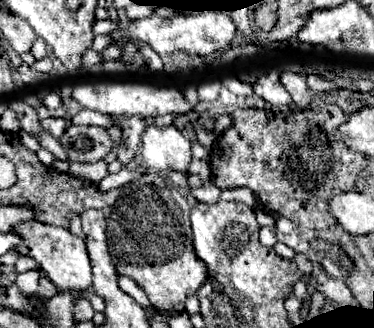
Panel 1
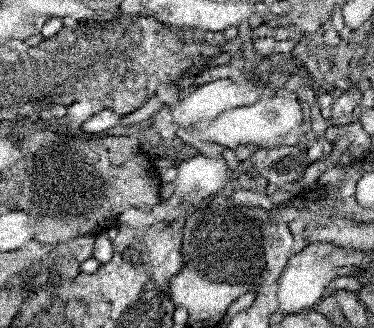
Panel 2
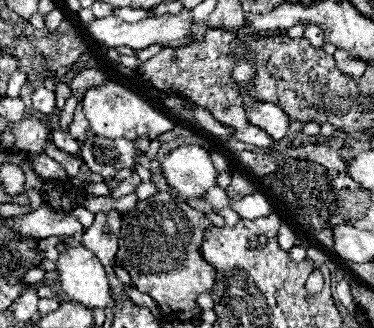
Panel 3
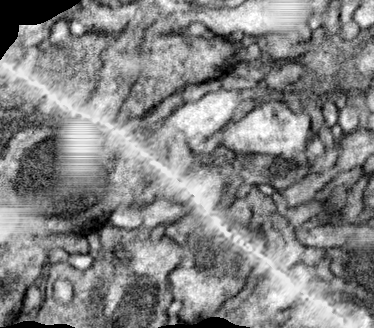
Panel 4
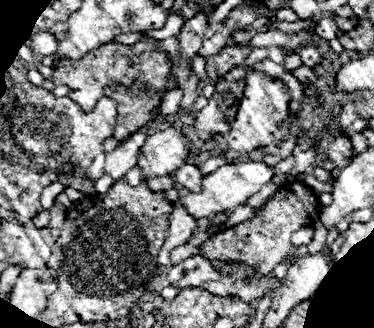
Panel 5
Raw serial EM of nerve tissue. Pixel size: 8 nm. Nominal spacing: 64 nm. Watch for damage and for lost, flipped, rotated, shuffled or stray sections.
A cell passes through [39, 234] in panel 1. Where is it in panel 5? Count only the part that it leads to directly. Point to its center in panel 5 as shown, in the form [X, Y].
[101, 16]

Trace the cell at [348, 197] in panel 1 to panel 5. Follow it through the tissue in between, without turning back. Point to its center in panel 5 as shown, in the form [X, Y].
[33, 288]

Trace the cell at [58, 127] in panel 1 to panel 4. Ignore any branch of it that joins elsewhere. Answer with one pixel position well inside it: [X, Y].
[328, 160]

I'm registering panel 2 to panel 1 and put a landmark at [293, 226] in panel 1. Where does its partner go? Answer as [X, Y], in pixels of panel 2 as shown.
[79, 241]

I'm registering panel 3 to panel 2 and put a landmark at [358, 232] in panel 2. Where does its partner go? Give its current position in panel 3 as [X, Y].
[23, 224]

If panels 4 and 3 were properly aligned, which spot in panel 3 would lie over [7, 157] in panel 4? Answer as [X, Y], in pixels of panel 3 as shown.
[345, 176]

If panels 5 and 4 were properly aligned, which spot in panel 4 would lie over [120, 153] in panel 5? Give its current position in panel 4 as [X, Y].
[154, 222]

